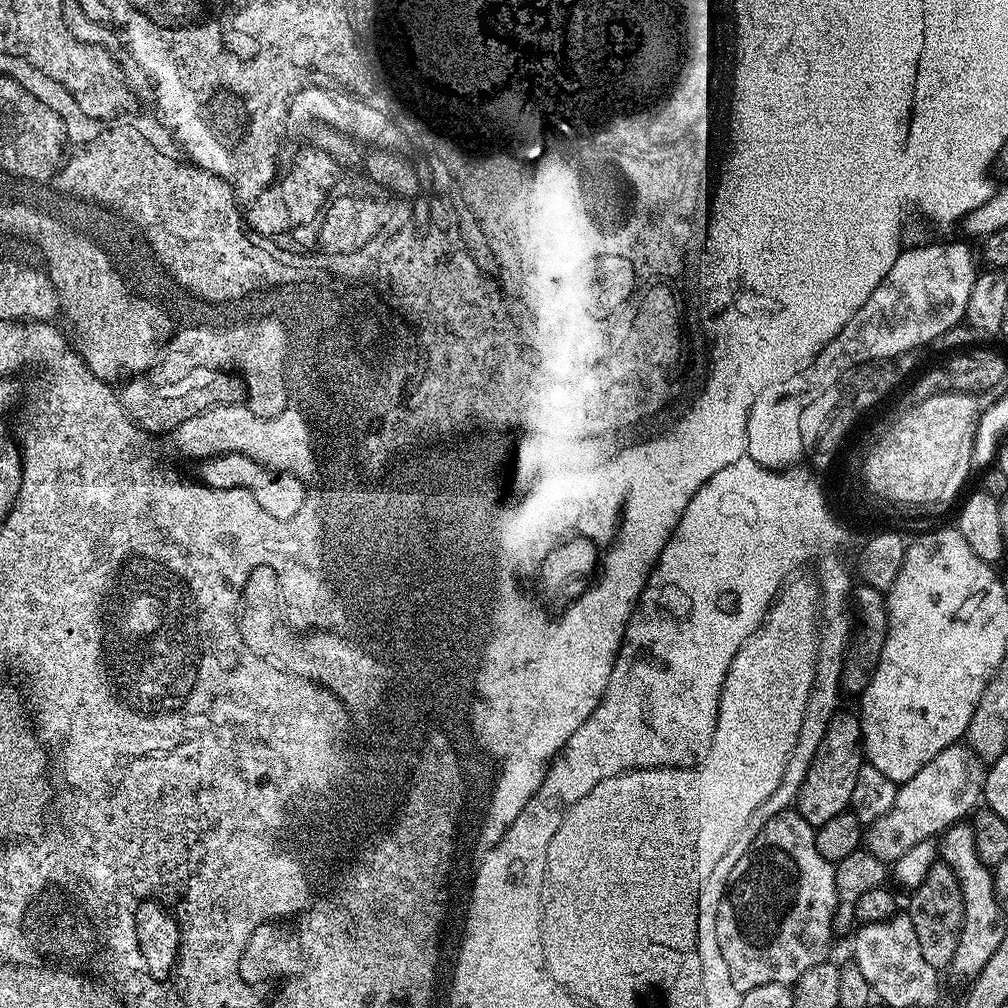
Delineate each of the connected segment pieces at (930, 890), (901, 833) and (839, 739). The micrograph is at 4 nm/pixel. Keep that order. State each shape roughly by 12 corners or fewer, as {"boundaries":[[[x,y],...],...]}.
{"boundaries":[[[936,860],[906,914],[922,958],[947,969],[964,916],[960,884]],[[957,742],[867,827],[893,862],[981,803],[986,768]],[[837,711],[794,809],[817,830],[849,811],[866,757],[860,721]]]}

